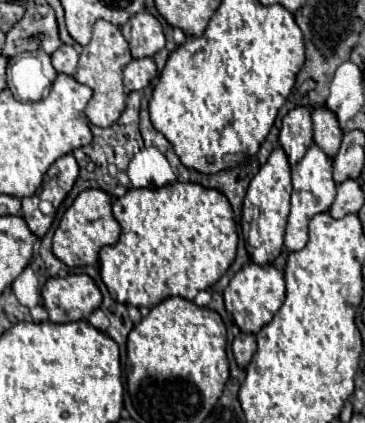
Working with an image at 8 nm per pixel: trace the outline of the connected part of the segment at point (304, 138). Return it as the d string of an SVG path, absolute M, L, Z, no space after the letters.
M294 108L286 114L280 130L280 148L286 152L290 166L296 166L312 144L312 120L308 108Z

